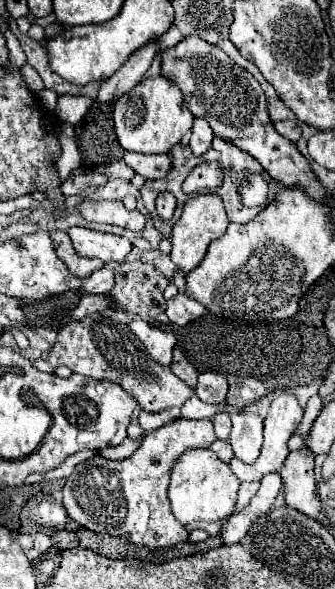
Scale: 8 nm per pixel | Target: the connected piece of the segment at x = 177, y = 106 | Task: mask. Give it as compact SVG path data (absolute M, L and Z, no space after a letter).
M163 75L147 77L139 85L135 85L129 93L121 95L113 105L113 121L117 141L125 151L135 151L143 155L169 153L173 145L181 141L181 137L191 129L193 113L183 105L181 89L173 85L173 81Z

